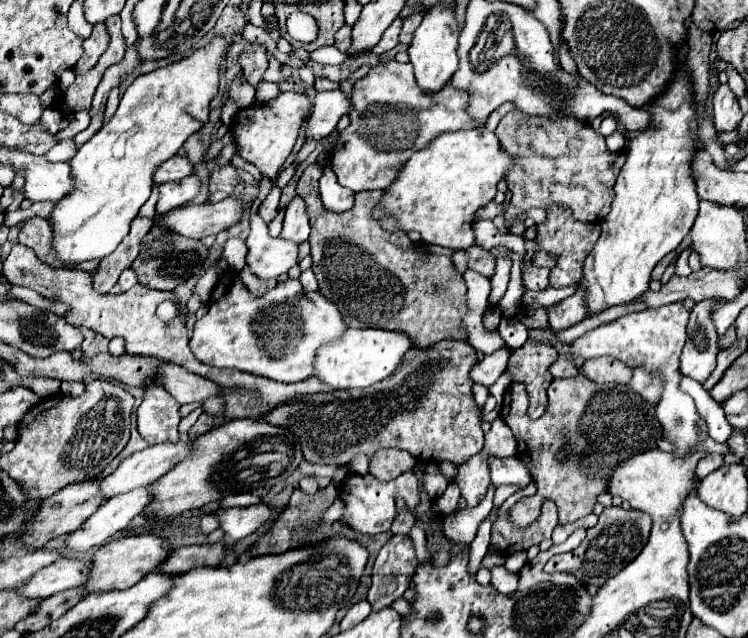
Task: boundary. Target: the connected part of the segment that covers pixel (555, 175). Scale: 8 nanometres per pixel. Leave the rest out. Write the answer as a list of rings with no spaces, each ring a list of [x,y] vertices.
[[[509,111],[497,131],[495,131],[497,139],[501,141],[501,145],[505,147],[505,151],[515,159],[513,167],[507,171],[505,175],[505,181],[507,181],[507,187],[511,189],[513,197],[511,197],[511,203],[509,203],[509,209],[505,211],[505,229],[511,231],[511,227],[517,223],[517,221],[525,221],[525,211],[527,209],[533,209],[533,207],[541,207],[541,209],[547,209],[547,207],[563,207],[563,209],[571,209],[573,211],[573,219],[579,219],[579,221],[599,221],[599,219],[605,219],[605,215],[611,211],[611,203],[613,203],[613,185],[615,185],[615,179],[625,163],[625,157],[627,157],[627,151],[621,149],[621,151],[609,151],[607,145],[605,145],[605,137],[595,133],[591,125],[587,123],[579,123],[571,117],[565,117],[565,119],[559,119],[559,121],[549,121],[549,119],[539,119],[539,117],[529,117],[529,115],[523,115],[521,111]]]

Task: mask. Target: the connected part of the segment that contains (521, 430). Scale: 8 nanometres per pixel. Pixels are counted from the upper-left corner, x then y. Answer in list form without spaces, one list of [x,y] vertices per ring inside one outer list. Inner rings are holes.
[[[577,375],[575,379],[553,379],[547,389],[547,395],[549,395],[549,405],[545,413],[539,419],[531,419],[527,417],[527,405],[529,405],[527,391],[523,385],[513,383],[507,391],[505,405],[501,409],[501,419],[509,425],[509,429],[517,439],[517,459],[527,463],[527,469],[537,485],[535,497],[529,497],[527,501],[519,501],[509,511],[511,523],[517,529],[529,527],[541,515],[539,509],[545,499],[551,499],[557,505],[559,523],[573,523],[575,519],[589,515],[597,503],[597,495],[603,493],[607,487],[607,475],[611,473],[611,469],[623,459],[629,459],[631,455],[655,449],[657,439],[663,439],[663,431],[659,431],[659,423],[655,423],[655,407],[643,403],[643,399],[639,399],[637,395],[631,395],[631,391],[627,391],[627,385],[609,383],[601,387],[591,379],[587,379],[585,375]],[[565,443],[567,443],[567,459],[559,463],[555,459],[555,453]]]

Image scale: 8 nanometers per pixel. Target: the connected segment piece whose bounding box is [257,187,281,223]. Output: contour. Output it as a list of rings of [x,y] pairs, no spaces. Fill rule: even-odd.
[[[273,187],[271,193],[267,195],[267,199],[259,205],[257,213],[263,217],[265,223],[271,223],[275,219],[275,215],[279,212],[279,200],[281,196],[281,191],[278,187]]]

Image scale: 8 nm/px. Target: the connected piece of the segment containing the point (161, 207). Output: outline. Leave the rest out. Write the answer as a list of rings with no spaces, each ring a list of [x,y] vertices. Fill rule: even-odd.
[[[189,175],[187,179],[181,179],[177,183],[163,183],[157,189],[159,189],[159,201],[155,205],[155,213],[163,215],[175,207],[189,203],[199,191],[199,179],[195,175]]]

